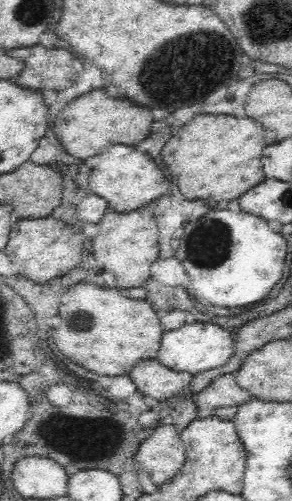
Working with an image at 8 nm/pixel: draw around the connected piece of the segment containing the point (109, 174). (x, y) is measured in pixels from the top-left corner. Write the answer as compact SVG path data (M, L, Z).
M109 144L105 152L100 154L99 166L95 166L89 176L89 188L108 202L109 210L121 213L131 212L147 206L169 190L169 182L165 180L163 172L155 170L157 164L147 154L141 154L135 148L129 148L125 144Z

